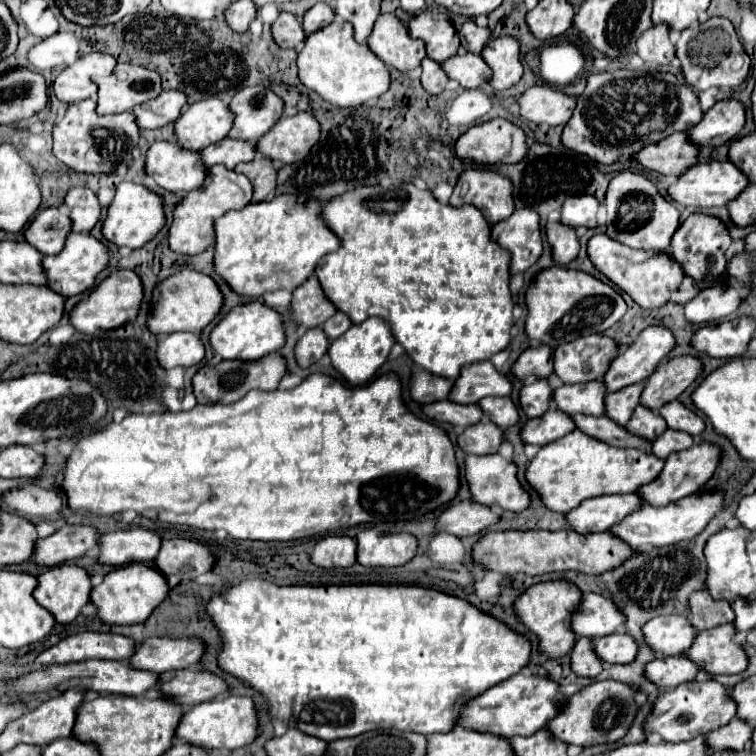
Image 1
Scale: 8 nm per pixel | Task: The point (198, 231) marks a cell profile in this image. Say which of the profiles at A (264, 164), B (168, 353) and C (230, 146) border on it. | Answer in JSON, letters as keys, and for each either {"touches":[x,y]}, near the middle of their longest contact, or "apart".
{"A":{"touches":[249,179]},"B":"apart","C":{"touches":[223,165]}}

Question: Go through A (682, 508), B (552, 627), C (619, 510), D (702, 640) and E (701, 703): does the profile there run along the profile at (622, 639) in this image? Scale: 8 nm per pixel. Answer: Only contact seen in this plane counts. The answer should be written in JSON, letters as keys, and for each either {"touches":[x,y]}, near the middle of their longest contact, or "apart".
{"A":"apart","B":"apart","C":"apart","D":"apart","E":"apart"}

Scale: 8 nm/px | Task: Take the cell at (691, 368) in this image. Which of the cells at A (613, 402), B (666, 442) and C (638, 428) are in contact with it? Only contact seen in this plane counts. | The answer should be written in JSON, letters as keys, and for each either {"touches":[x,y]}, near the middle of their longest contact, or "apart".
{"A":{"touches":[642,392]},"B":"apart","C":{"touches":[648,408]}}

